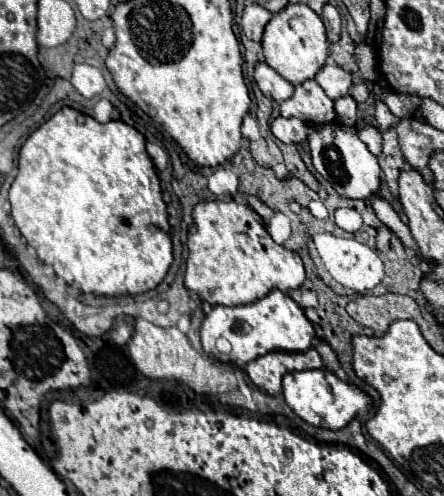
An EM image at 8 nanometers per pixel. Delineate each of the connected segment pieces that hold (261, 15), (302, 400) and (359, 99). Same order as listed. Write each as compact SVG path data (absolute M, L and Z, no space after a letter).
M245 3L245 11L243 11L243 19L241 19L243 33L253 41L261 41L263 31L271 17L273 17L273 13L267 11L265 7L261 7L257 3Z
M321 367L321 369L311 369L311 371L297 371L297 373L287 373L283 377L283 397L287 405L309 425L339 431L347 427L347 423L359 413L367 411L373 403L373 399L359 389L353 383L341 381L333 371Z
M357 81L353 83L353 87L349 89L349 95L355 99L355 103L365 103L367 97L369 97L369 85L365 81Z

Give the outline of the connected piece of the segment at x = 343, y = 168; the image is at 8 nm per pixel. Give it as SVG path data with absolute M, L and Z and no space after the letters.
M343 123L337 125L317 125L309 131L309 149L313 167L321 173L323 179L331 183L341 199L367 199L373 197L381 187L381 167L377 157L369 153L365 143L359 139L355 127Z

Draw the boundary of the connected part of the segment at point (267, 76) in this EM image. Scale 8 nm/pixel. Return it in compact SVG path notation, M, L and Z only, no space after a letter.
M257 63L255 81L257 81L259 89L263 91L263 95L277 101L277 103L293 97L295 87L289 81L285 81L277 71L273 71L267 63Z

